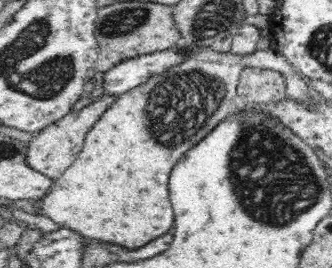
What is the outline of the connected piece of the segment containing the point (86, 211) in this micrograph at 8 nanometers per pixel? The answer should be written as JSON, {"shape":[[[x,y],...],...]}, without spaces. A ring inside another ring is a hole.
{"shape":[[[192,47],[187,51],[184,63],[180,63],[180,65],[168,69],[168,71],[165,72],[165,75],[151,75],[146,83],[141,83],[140,85],[121,93],[116,98],[116,101],[113,101],[108,106],[108,109],[104,110],[104,113],[99,117],[99,120],[96,121],[85,135],[83,148],[80,150],[80,153],[78,153],[76,161],[54,181],[48,193],[39,200],[42,206],[41,208],[36,208],[36,213],[50,217],[50,219],[58,223],[62,228],[71,229],[93,241],[101,243],[110,242],[122,248],[128,247],[128,249],[146,245],[148,241],[152,241],[152,239],[156,239],[156,237],[160,237],[160,235],[164,235],[164,233],[168,233],[168,229],[174,225],[174,213],[172,213],[172,205],[170,205],[170,201],[168,201],[168,177],[170,177],[170,171],[172,171],[172,167],[176,165],[176,161],[178,161],[180,157],[184,157],[184,153],[186,153],[192,145],[196,145],[196,141],[200,141],[200,139],[203,140],[217,123],[220,123],[220,121],[230,114],[235,113],[235,110],[238,108],[237,85],[239,84],[239,75],[245,68],[261,68],[280,72],[285,77],[285,97],[293,99],[296,103],[305,103],[305,105],[308,105],[308,103],[312,103],[315,97],[313,96],[314,92],[309,85],[309,80],[296,72],[290,66],[288,60],[273,47],[268,50],[256,50],[254,53],[245,56],[234,54],[232,50],[222,53],[219,51],[218,47]]]}

